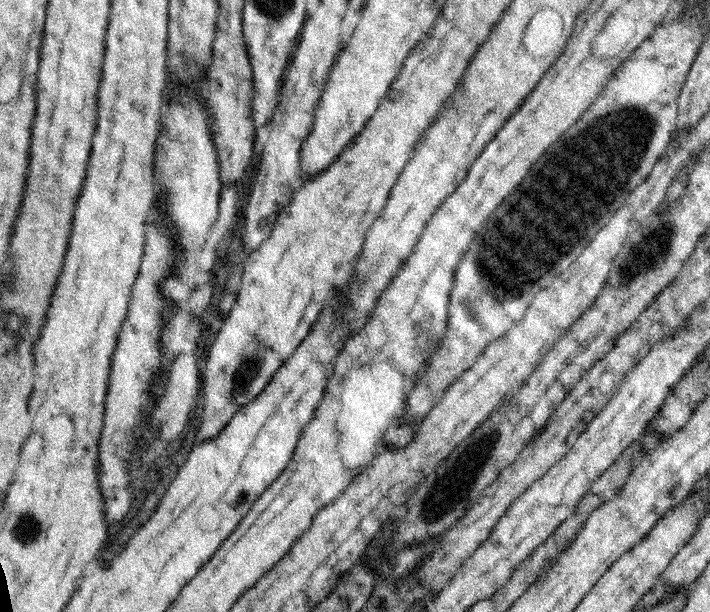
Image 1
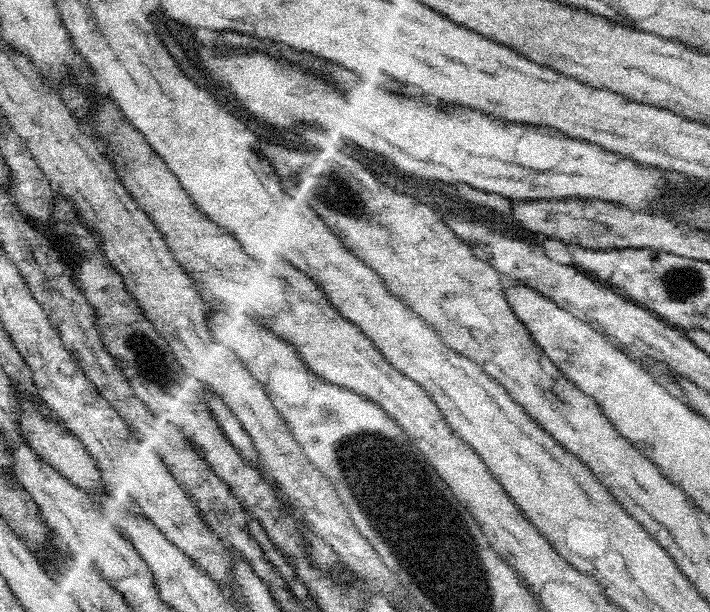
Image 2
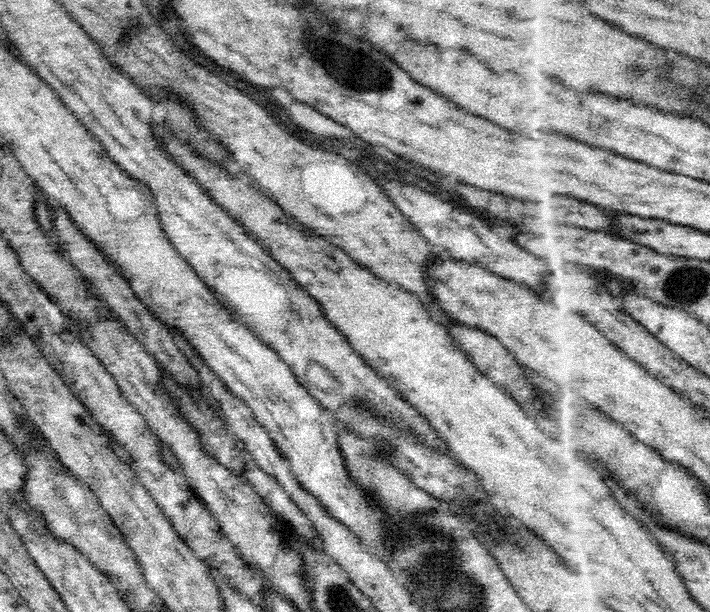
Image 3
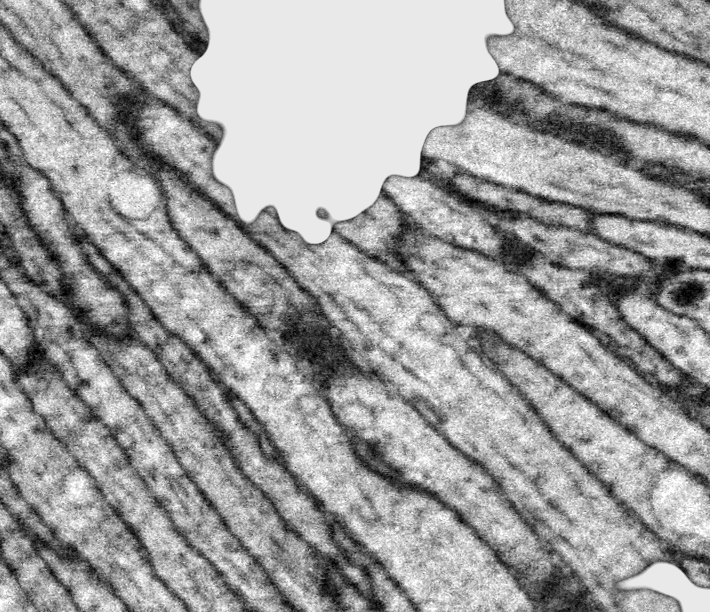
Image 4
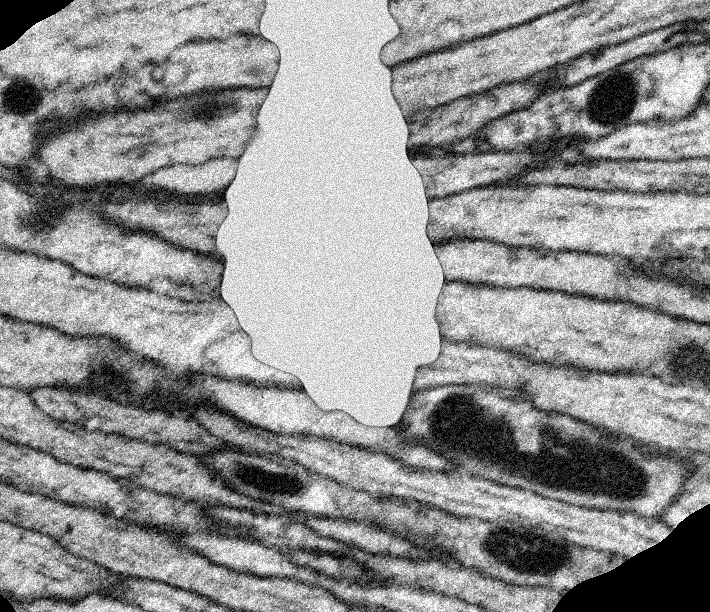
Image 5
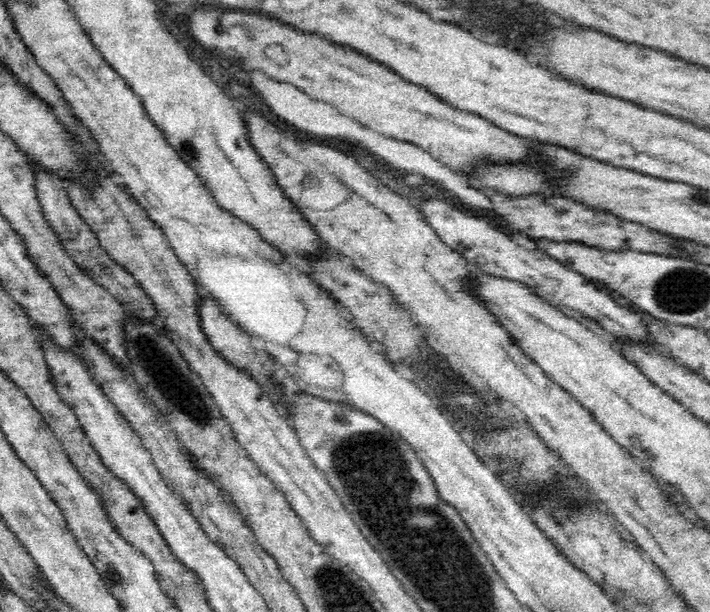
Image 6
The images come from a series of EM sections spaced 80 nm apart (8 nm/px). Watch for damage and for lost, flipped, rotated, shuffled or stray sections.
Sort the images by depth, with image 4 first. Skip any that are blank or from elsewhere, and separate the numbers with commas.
4, 3, 5, 6, 1, 2

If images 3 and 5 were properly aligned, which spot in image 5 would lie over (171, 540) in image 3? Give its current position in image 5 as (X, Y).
(340, 597)

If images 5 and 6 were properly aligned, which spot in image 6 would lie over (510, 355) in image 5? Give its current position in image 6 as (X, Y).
(451, 437)

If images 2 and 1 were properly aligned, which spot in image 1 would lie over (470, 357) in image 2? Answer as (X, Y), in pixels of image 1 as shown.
(388, 186)

